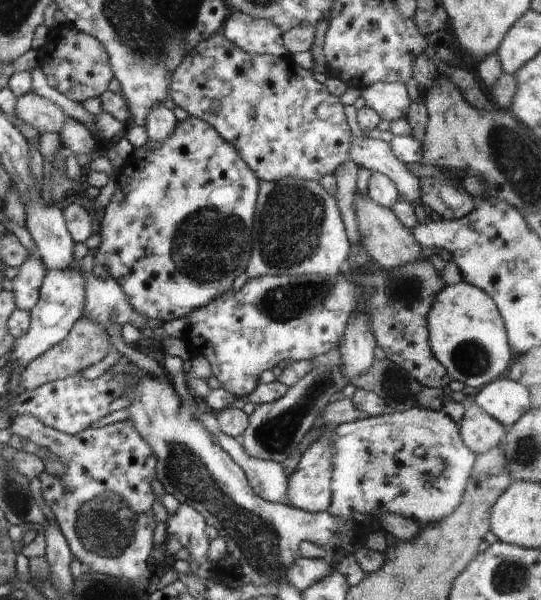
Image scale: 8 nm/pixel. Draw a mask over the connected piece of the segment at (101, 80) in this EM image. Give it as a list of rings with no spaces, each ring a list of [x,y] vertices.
[[[72,24],[52,28],[43,46],[37,50],[37,64],[48,77],[48,83],[75,102],[85,102],[103,95],[113,78],[107,47],[97,37],[81,32]]]

